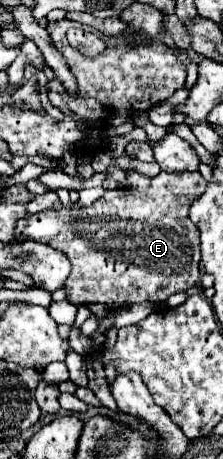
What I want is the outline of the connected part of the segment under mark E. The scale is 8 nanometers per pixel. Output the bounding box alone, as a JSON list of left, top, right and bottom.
[17,171,207,311]

